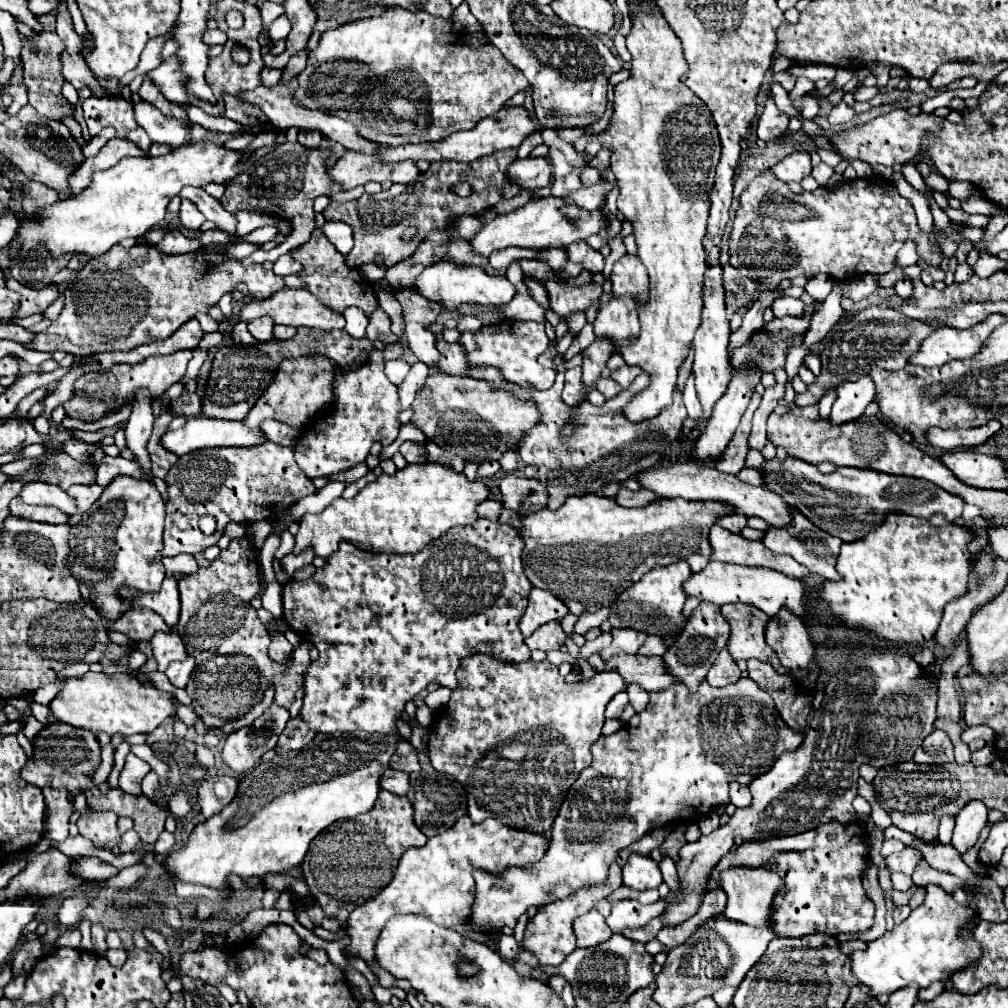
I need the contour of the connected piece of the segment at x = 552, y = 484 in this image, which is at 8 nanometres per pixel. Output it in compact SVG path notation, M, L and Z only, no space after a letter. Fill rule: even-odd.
M438 338L436 346L442 354L442 358L438 362L438 368L442 372L482 378L482 380L488 380L494 388L500 386L500 388L514 392L522 400L526 400L526 398L536 400L536 404L542 412L542 422L522 436L522 440L518 442L518 454L522 456L524 464L534 464L538 468L538 480L542 484L546 484L546 490L550 494L550 498L548 498L550 508L562 506L568 496L582 496L582 494L590 494L590 492L602 494L608 484L612 484L612 482L622 484L624 480L632 478L640 470L660 464L662 458L666 456L666 452L670 450L672 442L676 442L680 438L680 432L684 428L686 406L682 402L680 390L676 390L674 404L668 406L666 410L662 410L662 414L658 414L658 418L652 418L650 422L626 422L626 418L622 414L622 406L626 406L626 402L630 402L630 398L634 398L634 394L642 392L650 384L650 374L646 374L646 372L642 372L628 388L624 388L618 396L610 398L606 404L594 406L590 402L584 402L580 408L570 410L560 398L564 382L554 382L554 386L544 392L520 390L520 386L506 382L500 376L498 368L468 364L464 360L464 348L458 342L446 344L442 338ZM564 422L578 424L576 434L568 442L562 442L558 438L558 432ZM578 470L588 470L588 472L578 472Z

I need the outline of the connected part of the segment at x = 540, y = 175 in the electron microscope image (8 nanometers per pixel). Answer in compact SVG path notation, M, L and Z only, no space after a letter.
M526 158L526 160L516 160L508 168L508 176L514 184L520 186L520 190L534 192L538 188L544 188L550 184L552 174L550 174L550 164L546 158Z

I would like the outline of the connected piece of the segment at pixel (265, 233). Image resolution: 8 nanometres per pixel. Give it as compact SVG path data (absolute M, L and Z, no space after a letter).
M265 226L252 231L251 233L241 237L238 236L236 241L232 245L237 245L242 242L263 244L265 242L271 241L279 233L276 226Z

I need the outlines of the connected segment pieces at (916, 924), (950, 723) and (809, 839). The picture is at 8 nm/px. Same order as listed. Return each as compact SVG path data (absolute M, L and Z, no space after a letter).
M928 886L924 902L914 908L902 924L884 932L884 936L878 940L868 942L868 950L850 954L852 972L874 998L880 994L892 994L912 982L920 988L928 988L932 982L946 980L954 972L970 966L976 958L980 958L980 948L972 934L964 942L960 938L960 930L974 928L974 920L974 910L956 904L950 894L944 894L942 888Z
M962 640L946 658L940 668L942 676L938 680L938 704L936 704L936 720L934 728L944 730L954 745L955 761L964 764L970 761L971 751L967 744L961 740L962 716L960 716L960 694L958 694L958 680L956 672L960 666L968 662L966 640Z
M804 832L798 836L784 836L784 838L770 838L766 842L744 842L736 852L726 854L726 858L722 858L714 872L710 872L708 878L708 888L718 886L718 874L726 868L726 866L766 866L770 856L774 854L782 854L782 852L790 852L790 850L808 850L814 844L816 832Z

